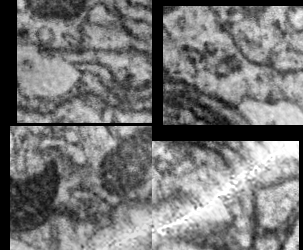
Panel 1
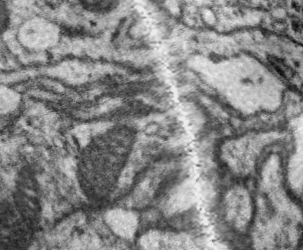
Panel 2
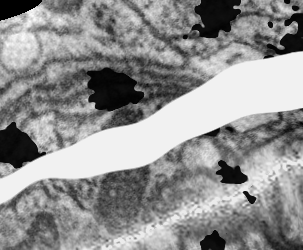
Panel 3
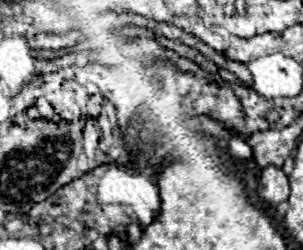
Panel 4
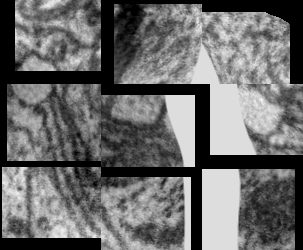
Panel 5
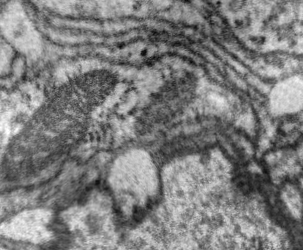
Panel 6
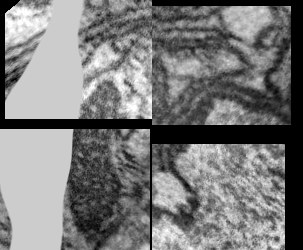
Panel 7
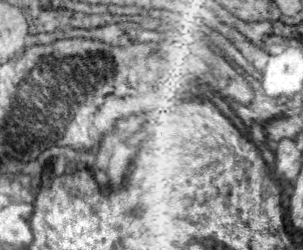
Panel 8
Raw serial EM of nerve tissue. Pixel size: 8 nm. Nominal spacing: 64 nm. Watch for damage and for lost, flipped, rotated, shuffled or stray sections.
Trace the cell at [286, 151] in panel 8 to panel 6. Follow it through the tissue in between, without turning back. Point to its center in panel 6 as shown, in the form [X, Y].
[291, 198]

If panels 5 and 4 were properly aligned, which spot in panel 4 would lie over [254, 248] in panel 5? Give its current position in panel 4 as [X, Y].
[34, 96]

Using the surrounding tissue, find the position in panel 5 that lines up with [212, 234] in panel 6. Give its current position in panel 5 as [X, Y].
[190, 43]

